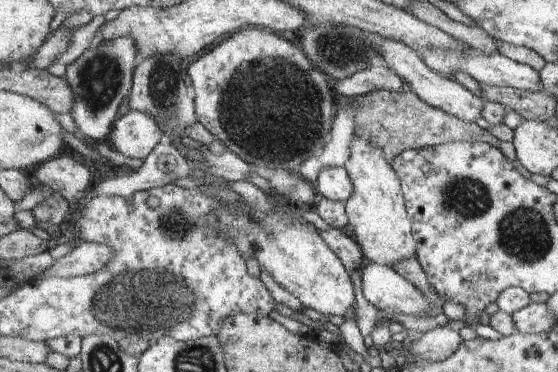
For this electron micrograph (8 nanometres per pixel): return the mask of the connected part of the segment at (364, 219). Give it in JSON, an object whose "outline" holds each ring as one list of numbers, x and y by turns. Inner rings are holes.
{"outline":[[355,133,351,158,345,167,351,174,355,190,346,203,346,214,364,258,368,262,396,269,403,260,418,255,418,240,414,236,414,224,406,206,402,178,394,170,393,164,389,164,388,157,381,145]]}

